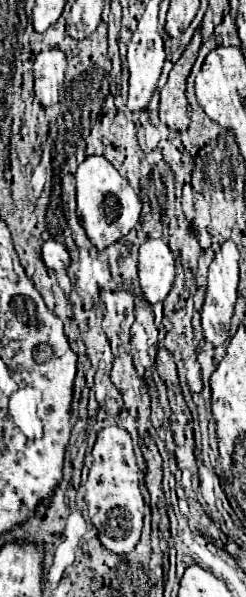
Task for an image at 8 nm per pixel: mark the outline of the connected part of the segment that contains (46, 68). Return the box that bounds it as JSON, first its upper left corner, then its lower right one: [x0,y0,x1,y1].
[34,49,66,107]

